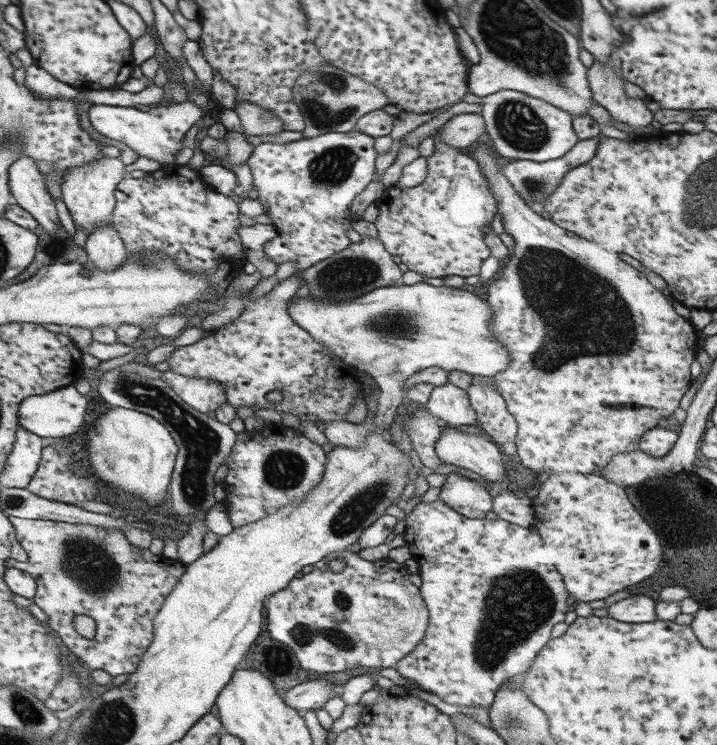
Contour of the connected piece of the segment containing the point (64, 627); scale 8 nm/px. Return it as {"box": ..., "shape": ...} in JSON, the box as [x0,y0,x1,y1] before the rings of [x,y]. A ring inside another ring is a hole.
{"box":[9,518,188,676],"shape":[[[13,518],[13,524],[16,526],[18,532],[18,538],[23,544],[24,548],[27,550],[29,558],[26,562],[18,562],[15,559],[9,561],[9,569],[20,568],[22,571],[30,572],[36,578],[39,591],[35,596],[35,602],[45,611],[49,617],[48,624],[51,625],[51,628],[59,634],[59,637],[62,638],[62,641],[76,654],[81,658],[82,661],[86,662],[92,669],[98,670],[107,670],[110,674],[114,676],[122,676],[122,674],[133,674],[138,672],[141,662],[145,660],[146,653],[149,652],[152,643],[156,641],[156,629],[157,626],[157,616],[161,613],[162,607],[165,605],[166,600],[170,594],[177,589],[178,583],[183,579],[188,571],[186,564],[182,563],[180,560],[172,560],[172,558],[166,558],[166,556],[157,555],[152,552],[150,549],[144,549],[140,546],[134,546],[123,531],[118,529],[110,529],[104,527],[98,527],[94,525],[81,524],[81,523],[70,523],[70,522],[57,522],[57,521],[44,521],[44,520],[35,520],[35,519],[20,519]],[[82,616],[91,616],[95,618],[98,623],[98,634],[96,639],[88,639],[86,636],[82,636],[78,630],[76,630],[76,617]]]}

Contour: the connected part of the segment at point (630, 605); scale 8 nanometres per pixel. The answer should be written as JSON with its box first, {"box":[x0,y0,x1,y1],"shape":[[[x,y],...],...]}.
{"box":[607,595,657,623],"shape":[[[632,595],[607,608],[609,616],[620,622],[643,623],[656,621],[657,601],[646,595]]]}

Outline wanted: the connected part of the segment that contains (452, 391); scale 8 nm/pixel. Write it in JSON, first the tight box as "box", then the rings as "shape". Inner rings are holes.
{"box":[425,381,476,427],"shape":[[[450,381],[433,388],[425,407],[439,418],[442,425],[456,427],[476,422],[476,412],[470,404],[467,389]]]}

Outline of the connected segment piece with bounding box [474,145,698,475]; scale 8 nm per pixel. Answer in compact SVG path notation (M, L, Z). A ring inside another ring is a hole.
M488 145L480 146L476 149L474 158L482 166L485 177L492 188L494 198L498 199L498 214L502 220L505 232L510 234L515 242L514 254L508 260L506 267L502 269L500 278L487 283L488 298L490 309L493 311L493 320L489 322L492 326L493 335L505 349L509 351L509 365L498 374L493 376L495 380L495 389L505 398L507 409L514 415L517 422L517 435L515 444L517 451L515 459L522 466L546 474L594 474L607 468L607 464L613 460L614 456L621 452L634 452L640 450L642 438L645 433L657 426L657 424L666 416L674 414L674 410L680 406L680 400L688 392L688 386L692 382L690 376L690 366L696 356L696 344L698 344L698 334L694 332L692 324L686 322L676 311L672 310L672 304L666 300L666 295L661 290L656 289L649 281L643 271L630 266L627 262L619 258L619 253L612 250L608 242L596 242L590 238L582 238L574 231L569 231L558 225L547 217L536 213L525 199L518 194L508 176L502 172L502 166L505 166L504 159L497 155L494 148Z

